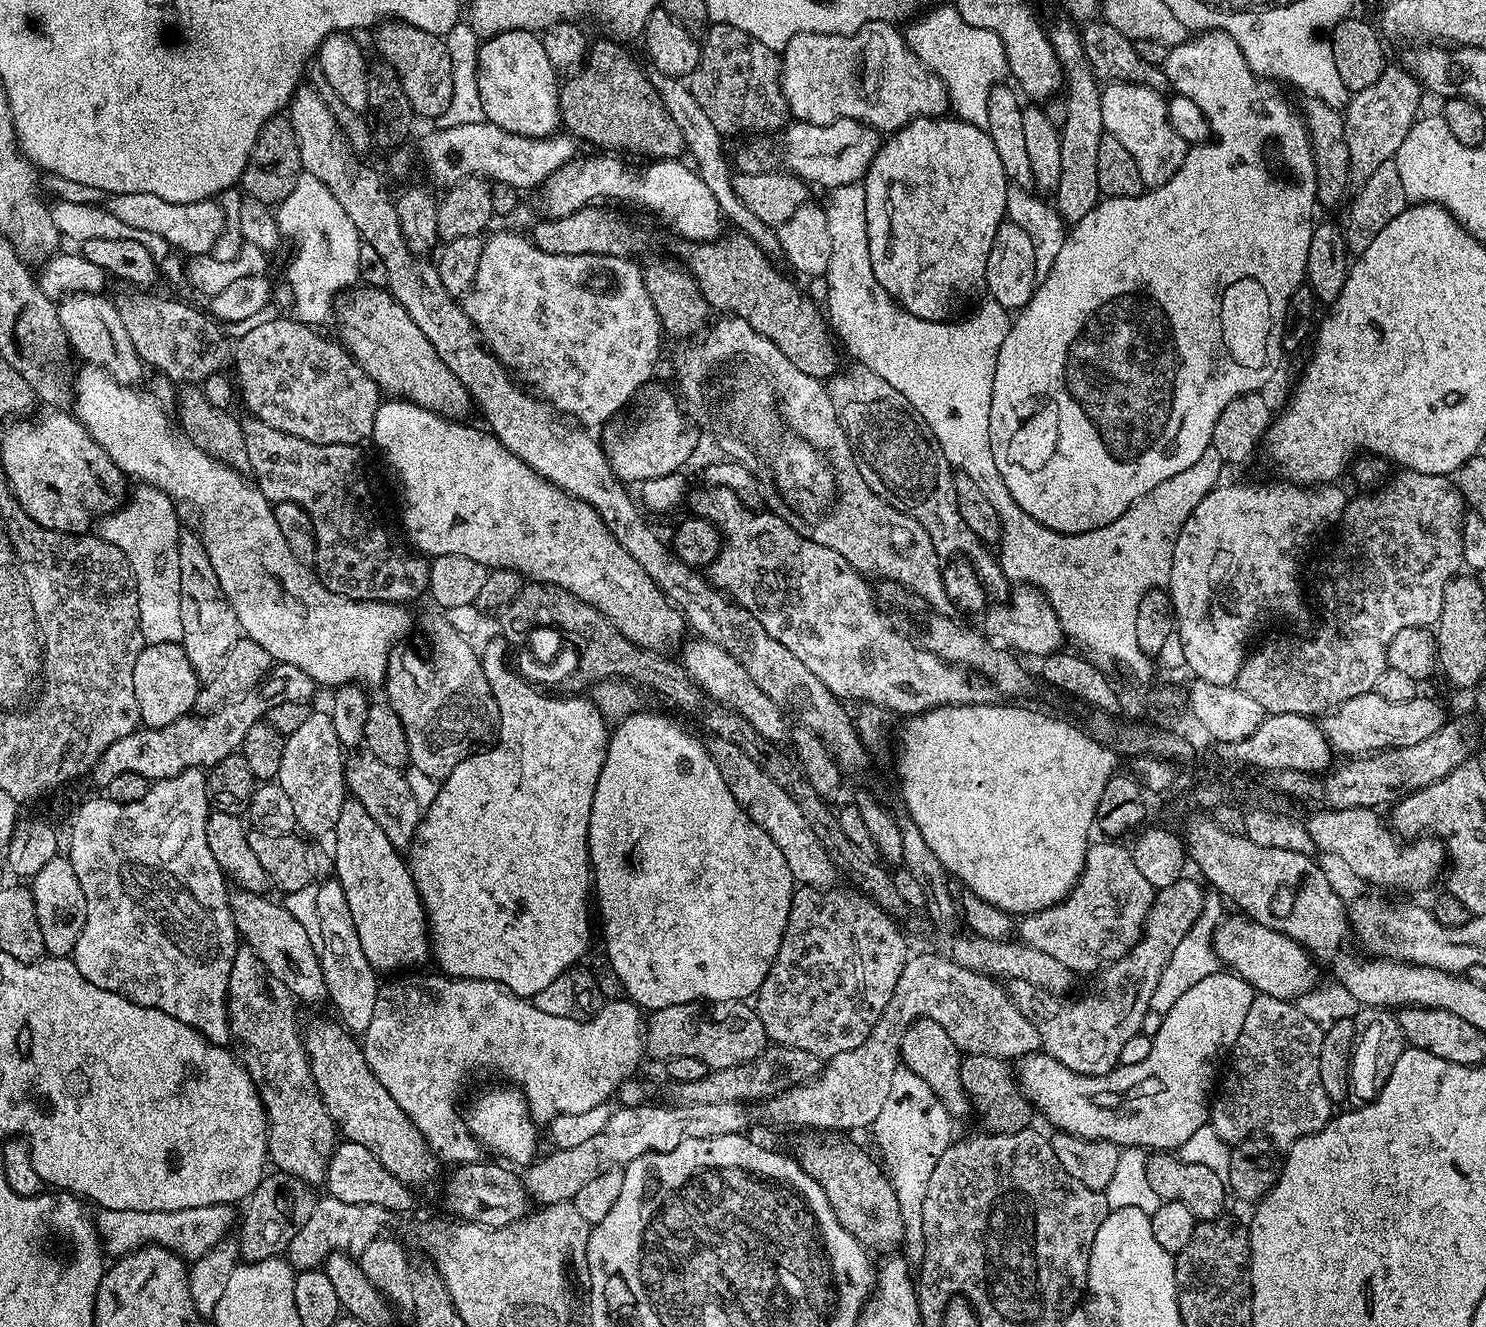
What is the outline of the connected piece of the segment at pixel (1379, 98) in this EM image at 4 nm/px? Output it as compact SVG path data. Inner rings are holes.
M1403 66L1385 67L1382 78L1374 82L1374 86L1366 86L1366 90L1355 93L1346 105L1344 117L1344 137L1350 152L1349 181L1359 186L1382 166L1382 162L1395 157L1398 146L1402 146L1402 138L1410 131L1418 119L1420 108L1420 92L1422 85L1407 68Z

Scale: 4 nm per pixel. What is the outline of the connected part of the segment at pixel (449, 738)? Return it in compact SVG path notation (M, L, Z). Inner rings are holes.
M440 616L426 621L424 636L432 643L432 656L411 648L408 642L397 644L388 656L382 691L388 695L385 696L386 702L394 710L394 714L402 718L411 767L416 767L422 775L429 776L435 782L443 782L454 770L454 766L458 766L458 762L487 745L497 735L500 711L498 702L494 702L490 682L486 682L477 649L475 652L471 642L450 621L443 620Z

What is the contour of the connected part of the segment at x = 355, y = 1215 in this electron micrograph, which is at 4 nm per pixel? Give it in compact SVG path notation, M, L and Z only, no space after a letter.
M327 1194L316 1201L310 1218L306 1218L306 1226L294 1234L286 1253L287 1259L297 1269L307 1270L320 1268L324 1261L336 1252L345 1253L353 1258L359 1257L375 1236L381 1235L390 1220L390 1214L382 1206L366 1206L354 1202L338 1202L338 1198Z

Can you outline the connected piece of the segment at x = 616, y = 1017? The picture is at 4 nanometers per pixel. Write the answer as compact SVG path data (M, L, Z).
M404 974L399 977L401 980L392 980L389 984L386 984L386 982L380 984L378 998L374 998L374 1018L370 1018L370 1026L366 1026L366 1030L362 1033L364 1057L366 1058L366 1066L370 1066L374 1078L378 1078L378 1082L382 1082L382 1086L386 1086L390 1098L394 1098L394 1102L398 1102L398 1106L402 1106L402 1110L406 1110L410 1122L414 1122L414 1126L418 1126L422 1138L426 1138L426 1142L432 1147L433 1152L441 1161L447 1162L449 1160L449 1165L474 1164L481 1159L482 1149L480 1144L472 1136L471 1130L468 1129L468 1121L462 1115L461 1109L460 1112L456 1109L456 1095L459 1094L464 1079L475 1068L485 1068L488 1072L501 1072L508 1079L505 1081L509 1085L515 1086L524 1096L524 1099L528 1101L528 1111L531 1112L533 1121L537 1125L548 1126L551 1125L552 1119L556 1116L582 1114L586 1110L594 1110L607 1105L609 1103L607 1100L611 1096L613 1099L614 1093L620 1085L625 1080L637 1075L636 1067L639 1066L640 1059L645 1059L644 1029L646 1020L641 1009L627 998L609 999L596 1016L592 1016L586 1021L580 1021L576 1020L572 1014L567 1016L545 1014L543 1010L538 1010L538 1006L531 999L519 996L518 993L510 991L505 984L499 984L493 980L461 980L455 976L445 976L443 974L435 974L436 976L410 975L414 974Z

